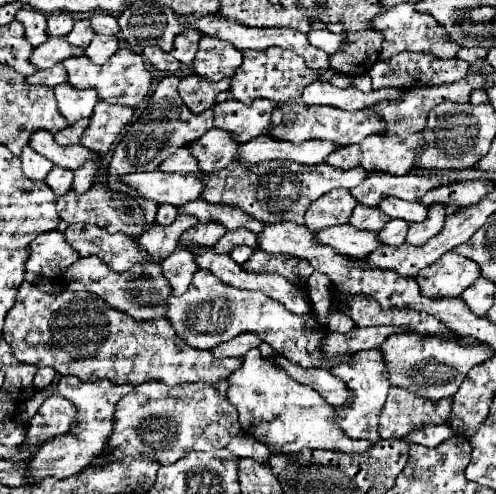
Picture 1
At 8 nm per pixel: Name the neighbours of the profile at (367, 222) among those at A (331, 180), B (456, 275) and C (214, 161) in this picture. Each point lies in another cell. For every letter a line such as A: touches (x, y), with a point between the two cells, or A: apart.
A: apart
B: apart
C: apart

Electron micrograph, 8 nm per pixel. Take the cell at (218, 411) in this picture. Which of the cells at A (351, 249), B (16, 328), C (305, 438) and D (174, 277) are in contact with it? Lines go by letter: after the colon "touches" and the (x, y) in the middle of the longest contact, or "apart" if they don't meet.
A: apart
B: touches (181, 384)
C: touches (233, 405)
D: apart

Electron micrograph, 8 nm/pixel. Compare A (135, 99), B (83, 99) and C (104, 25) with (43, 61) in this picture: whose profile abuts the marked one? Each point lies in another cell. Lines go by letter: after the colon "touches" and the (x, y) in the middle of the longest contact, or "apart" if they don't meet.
A: touches (72, 56)
B: apart
C: apart

